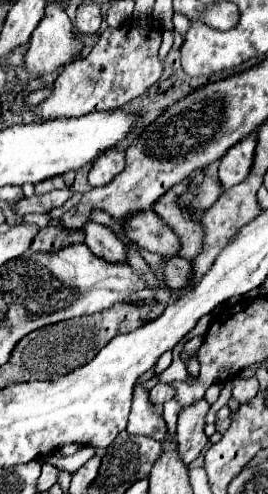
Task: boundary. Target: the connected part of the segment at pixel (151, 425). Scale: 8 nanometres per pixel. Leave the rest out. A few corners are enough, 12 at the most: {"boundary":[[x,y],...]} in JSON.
{"boundary":[[143,384],[133,392],[127,432],[165,440],[163,406],[151,406]]}

